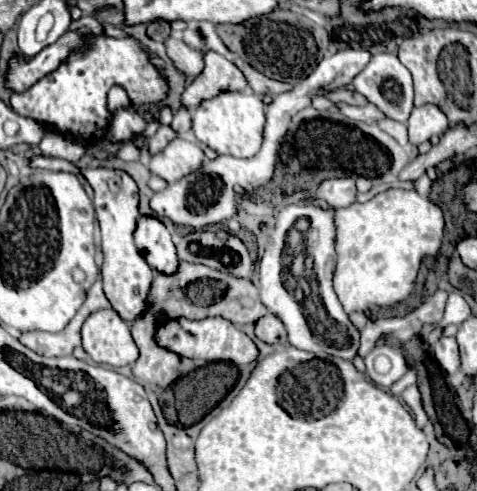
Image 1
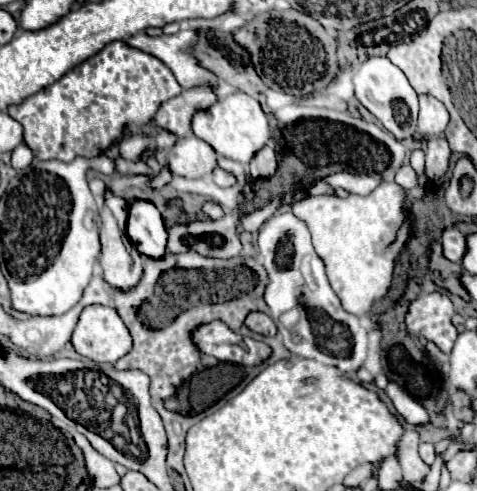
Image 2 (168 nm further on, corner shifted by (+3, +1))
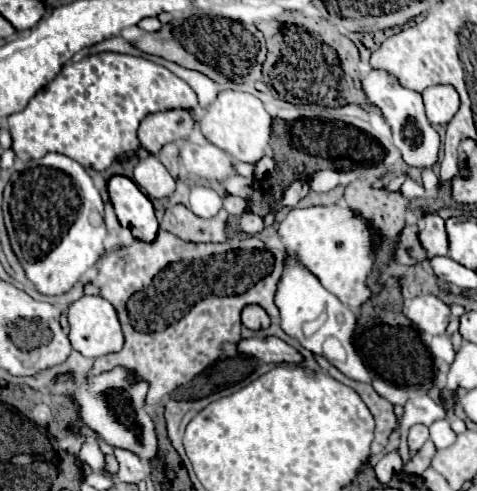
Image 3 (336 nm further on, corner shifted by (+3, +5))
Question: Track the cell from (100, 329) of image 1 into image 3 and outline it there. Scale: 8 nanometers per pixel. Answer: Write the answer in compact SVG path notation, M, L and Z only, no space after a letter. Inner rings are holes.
M83 296L77 302L73 302L69 306L67 312L69 318L69 340L71 346L81 352L87 358L99 358L105 354L113 354L119 352L123 348L123 332L121 332L121 324L117 318L115 308L111 306L111 302L107 302L101 296Z

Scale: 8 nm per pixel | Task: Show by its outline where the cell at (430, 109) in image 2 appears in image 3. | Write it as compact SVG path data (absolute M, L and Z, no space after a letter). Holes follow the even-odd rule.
M431 86L423 92L423 102L431 124L447 124L459 108L459 94L451 86Z

